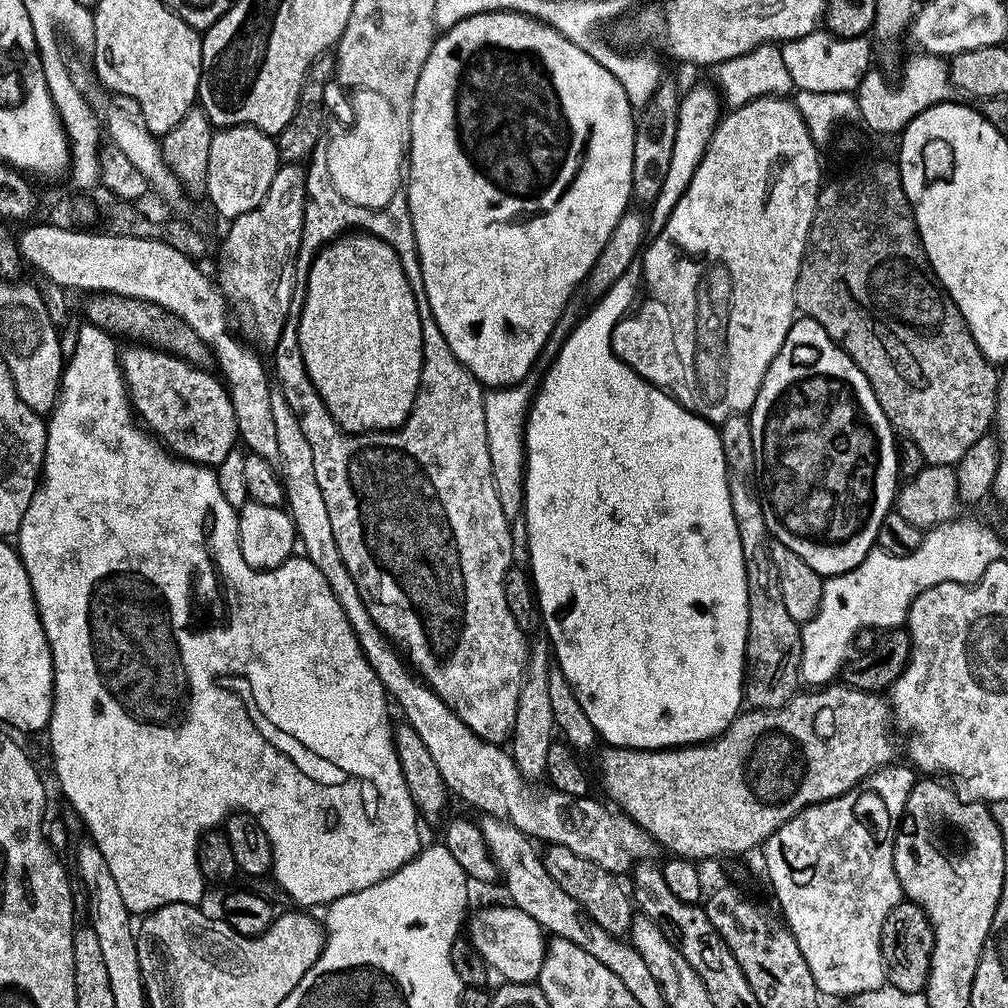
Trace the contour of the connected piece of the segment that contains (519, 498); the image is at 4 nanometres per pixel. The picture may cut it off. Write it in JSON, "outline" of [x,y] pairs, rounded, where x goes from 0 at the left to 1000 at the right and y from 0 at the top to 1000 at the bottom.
{"outline":[[[521,375],[515,381],[508,381],[504,385],[490,385],[480,390],[482,438],[486,442],[488,469],[492,475],[498,506],[505,514],[515,513],[520,502],[520,421],[524,417],[524,406],[533,388],[533,378]]]}

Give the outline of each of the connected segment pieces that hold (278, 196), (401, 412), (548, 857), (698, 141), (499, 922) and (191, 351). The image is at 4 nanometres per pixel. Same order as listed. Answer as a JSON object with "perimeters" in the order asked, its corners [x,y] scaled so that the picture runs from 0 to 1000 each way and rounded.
{"perimeters":[[[[279,162],[258,203],[225,223],[222,267],[218,270],[218,278],[216,274],[216,285],[233,313],[235,310],[239,319],[250,325],[251,335],[265,347],[273,346],[280,323],[288,312],[288,300],[296,290],[294,257],[305,202],[303,172],[297,162]]],[[[358,228],[348,232],[338,233],[325,241],[312,254],[304,281],[300,286],[302,303],[298,309],[298,322],[296,323],[296,343],[300,347],[300,359],[304,363],[304,371],[308,371],[308,379],[312,379],[312,387],[323,399],[323,407],[331,415],[331,419],[340,429],[356,431],[359,429],[383,429],[387,425],[395,425],[403,419],[407,407],[413,398],[419,375],[421,362],[421,336],[419,335],[419,315],[415,312],[415,300],[411,296],[411,288],[403,276],[403,268],[399,268],[399,260],[393,249],[379,236],[369,234]]],[[[548,837],[539,842],[538,852],[546,871],[573,895],[573,899],[597,923],[616,931],[622,930],[627,923],[627,911],[629,908],[629,894],[625,888],[624,882],[614,877],[612,866],[602,865],[597,859],[577,851],[567,841],[562,837]]],[[[690,85],[683,91],[681,89],[675,98],[665,166],[662,169],[660,180],[657,181],[657,188],[645,202],[647,212],[644,211],[643,214],[643,226],[648,233],[656,230],[661,218],[668,211],[669,204],[673,202],[673,198],[681,190],[681,187],[688,175],[688,170],[691,169],[692,162],[695,160],[696,153],[699,152],[700,145],[707,135],[707,129],[715,118],[714,103],[716,104],[716,101],[711,90],[708,87],[707,89],[700,85]]],[[[511,899],[503,900],[480,901],[477,905],[467,906],[462,917],[462,925],[464,921],[468,940],[490,963],[497,964],[503,975],[533,975],[536,970],[536,959],[540,953],[542,926],[534,915],[530,915],[530,911],[526,911],[526,907]]],[[[96,290],[86,295],[83,310],[86,320],[97,323],[101,328],[117,333],[128,333],[128,338],[142,339],[144,342],[170,349],[180,353],[193,364],[205,366],[211,360],[210,346],[196,335],[192,329],[172,310],[165,310],[161,304],[151,302],[148,298],[134,298],[132,294],[115,294],[112,290]]]]}

